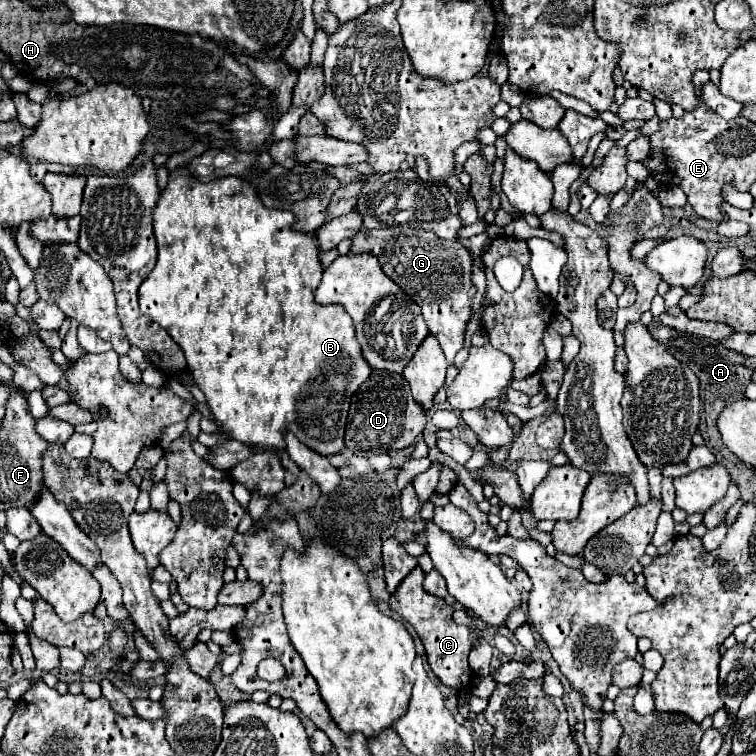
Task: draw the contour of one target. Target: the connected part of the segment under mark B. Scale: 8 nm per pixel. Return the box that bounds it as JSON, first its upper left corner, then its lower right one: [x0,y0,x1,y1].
[139,169,371,457]

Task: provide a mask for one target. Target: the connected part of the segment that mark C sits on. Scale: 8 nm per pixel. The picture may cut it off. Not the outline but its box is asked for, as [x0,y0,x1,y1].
[389,567,477,691]

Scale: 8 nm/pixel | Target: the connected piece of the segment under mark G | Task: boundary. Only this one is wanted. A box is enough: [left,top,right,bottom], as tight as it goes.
[349,225,475,363]

